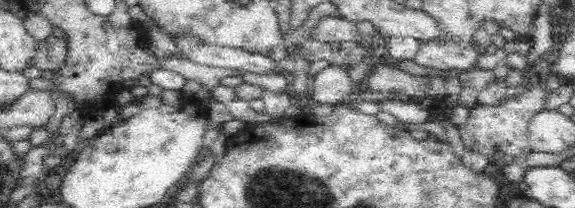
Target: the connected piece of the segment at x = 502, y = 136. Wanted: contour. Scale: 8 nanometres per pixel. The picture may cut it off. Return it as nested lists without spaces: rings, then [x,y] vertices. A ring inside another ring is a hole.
[[[535,86],[513,96],[500,105],[478,104],[467,108],[466,122],[458,126],[460,138],[463,140],[465,148],[486,154],[490,158],[490,162],[496,162],[492,158],[495,152],[513,155],[516,160],[521,161],[522,156],[526,156],[528,152],[532,151],[527,137],[528,125],[536,114],[544,110],[545,99],[547,98],[545,92],[546,90]]]

